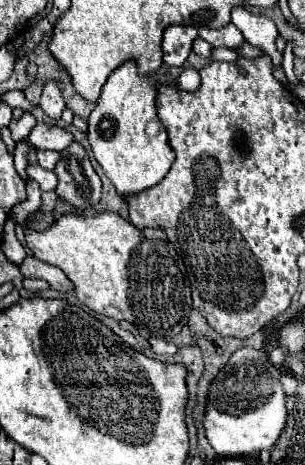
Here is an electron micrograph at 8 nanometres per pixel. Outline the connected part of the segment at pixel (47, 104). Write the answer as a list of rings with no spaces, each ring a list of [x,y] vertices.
[[[50,79],[44,83],[42,89],[42,99],[40,99],[40,107],[44,109],[44,113],[52,119],[60,119],[62,111],[66,109],[66,101],[62,97],[62,89],[60,83],[56,79]]]

